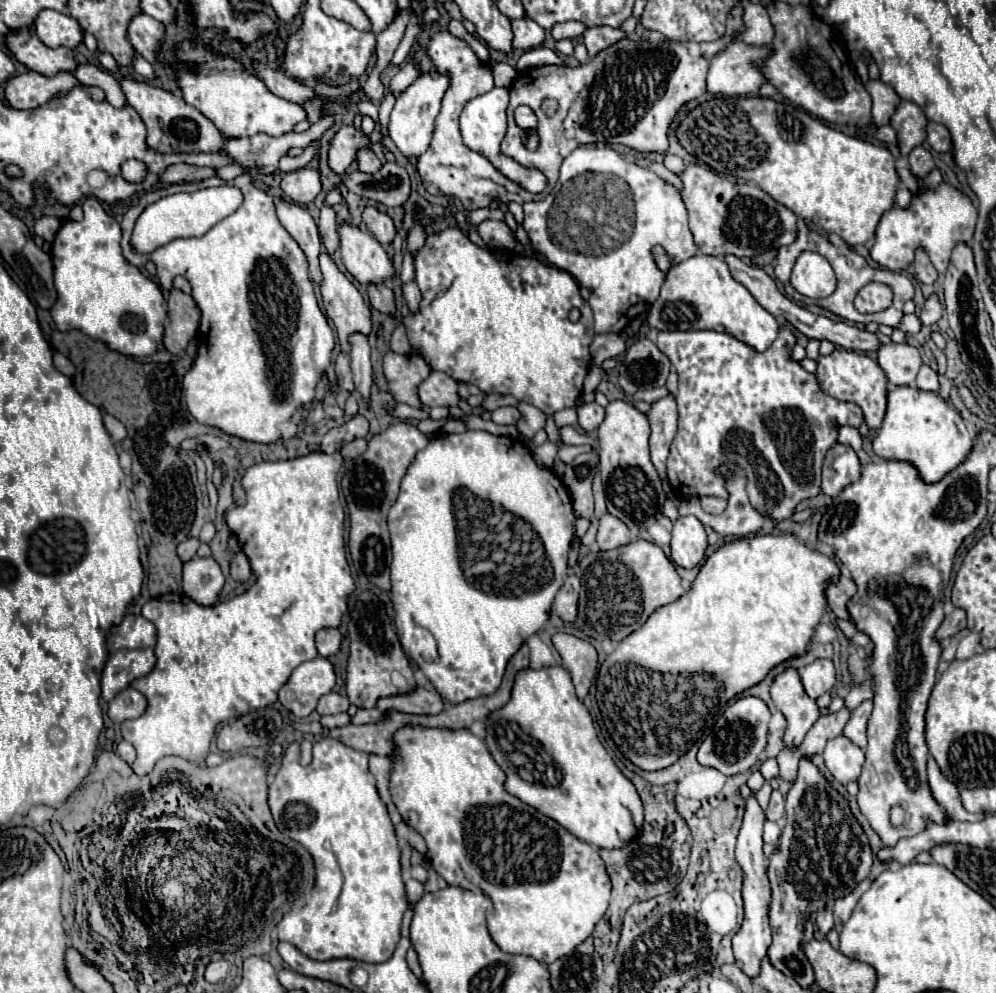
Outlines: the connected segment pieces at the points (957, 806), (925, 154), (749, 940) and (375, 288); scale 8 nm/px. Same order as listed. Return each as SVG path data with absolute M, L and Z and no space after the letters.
M932 757L928 759L928 783L930 783L932 797L940 803L940 807L944 809L944 813L950 821L978 821L980 819L980 815L968 813L964 809L958 789L954 787L954 783L950 783L950 781L946 781L946 777L942 777L942 773Z
M918 145L910 151L908 155L910 159L910 169L912 173L916 173L916 177L926 177L926 173L930 173L934 169L934 159L930 155L930 151L924 145Z
M752 795L746 801L746 813L744 821L738 833L736 843L736 863L740 865L744 877L742 877L742 899L744 899L744 919L740 929L732 937L732 947L736 955L736 963L742 967L742 971L748 977L758 975L760 961L766 957L766 951L770 947L770 925L768 925L768 905L770 905L770 881L766 875L766 857L762 851L762 825L764 825L764 811L760 809L756 797Z
M370 283L366 287L370 305L380 313L394 313L394 293L384 283Z

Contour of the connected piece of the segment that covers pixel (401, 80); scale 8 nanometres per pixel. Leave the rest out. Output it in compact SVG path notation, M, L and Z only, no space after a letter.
M406 63L406 65L400 67L400 71L392 77L392 81L390 81L390 93L392 93L394 97L402 95L402 93L416 81L416 77L418 77L418 71L416 71L414 63Z

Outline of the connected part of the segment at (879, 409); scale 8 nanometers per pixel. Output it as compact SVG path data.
M834 349L830 355L820 355L816 361L818 361L816 375L820 387L838 401L856 403L864 411L866 425L876 431L882 425L886 413L886 395L888 395L888 377L882 371L882 367L866 353L856 353L848 349Z

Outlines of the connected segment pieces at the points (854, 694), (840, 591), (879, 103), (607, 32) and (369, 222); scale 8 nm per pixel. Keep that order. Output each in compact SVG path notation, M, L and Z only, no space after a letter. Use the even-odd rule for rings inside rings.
M852 687L850 689L850 693L846 695L846 699L844 699L844 707L848 709L848 711L854 711L862 701L866 701L866 699L872 699L874 697L874 693L872 693L872 689L868 689L868 691L862 691L860 687Z
M838 563L838 567L840 567L840 579L838 583L830 583L826 587L826 599L828 599L828 607L834 611L836 617L850 619L846 613L846 603L856 593L856 585L850 577L850 571L842 563Z
M868 81L866 83L866 91L870 93L872 97L872 117L874 117L874 123L878 127L882 125L888 125L890 123L890 117L894 115L898 103L902 101L896 91L882 83L882 81Z
M600 25L600 27L588 27L582 35L582 41L588 49L588 55L594 57L594 53L606 49L606 45L612 45L614 41L626 37L622 29L614 29L608 25Z
M366 207L366 211L364 211L362 217L364 217L366 227L372 231L372 235L376 239L380 239L382 245L392 243L392 239L396 235L396 229L394 229L392 219L386 213L382 213L382 211L374 209L374 207Z

